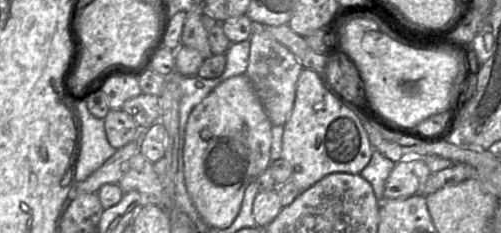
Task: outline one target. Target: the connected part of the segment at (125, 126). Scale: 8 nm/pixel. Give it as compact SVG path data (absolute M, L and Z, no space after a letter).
M109 110L103 119L107 140L112 147L120 149L133 141L141 129L124 110Z

